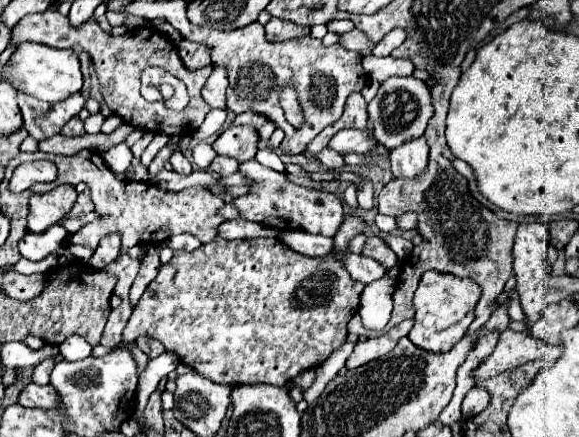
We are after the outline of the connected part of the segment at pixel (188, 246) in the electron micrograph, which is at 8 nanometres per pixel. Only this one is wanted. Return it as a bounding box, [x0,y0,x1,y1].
[168,234,202,252]

